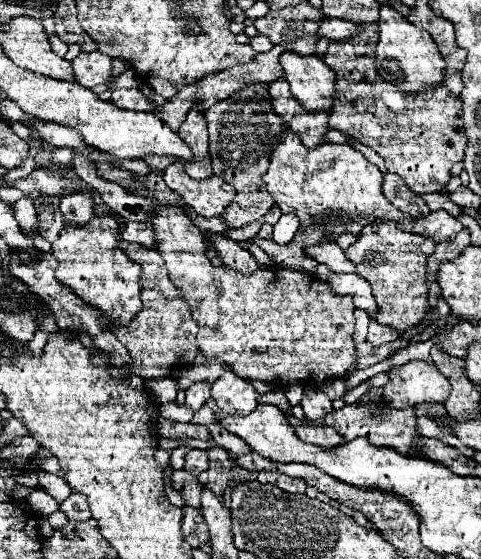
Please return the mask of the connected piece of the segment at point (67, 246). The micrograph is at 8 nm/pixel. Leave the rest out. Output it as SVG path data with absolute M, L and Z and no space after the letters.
M94 215L86 225L66 225L58 239L52 243L52 255L58 261L56 277L68 285L82 301L100 309L108 317L126 325L140 309L140 265L130 261L122 249L118 249L120 223L114 215Z

